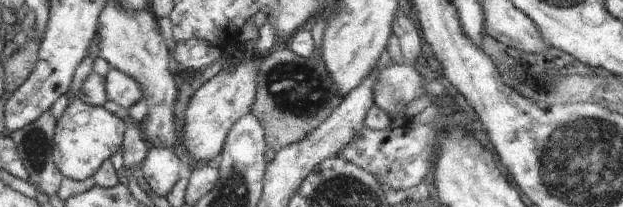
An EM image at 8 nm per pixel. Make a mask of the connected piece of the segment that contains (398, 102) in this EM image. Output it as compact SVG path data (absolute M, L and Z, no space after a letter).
M409 63L381 66L373 86L374 104L387 114L395 113L393 116L403 112L412 101L425 96L423 78Z

